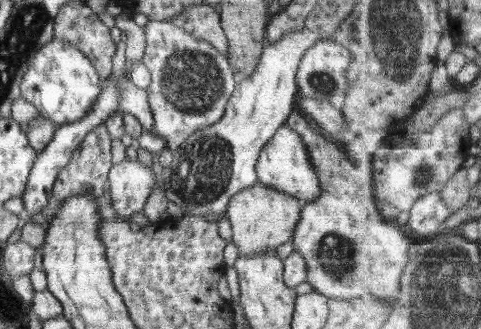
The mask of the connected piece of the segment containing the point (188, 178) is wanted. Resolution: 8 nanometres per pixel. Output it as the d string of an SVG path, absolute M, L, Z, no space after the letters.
M303 28L303 30L299 30L298 32L287 32L284 36L281 36L280 40L277 40L273 43L268 43L263 47L262 56L259 58L256 69L253 71L253 74L250 74L249 80L238 80L236 84L236 89L233 91L233 94L230 96L228 100L228 104L226 105L225 114L217 120L217 123L211 124L205 128L200 128L196 130L187 140L183 141L181 146L177 147L175 151L172 151L173 161L169 167L163 168L162 174L162 188L164 189L165 196L167 196L169 202L173 202L175 206L179 206L181 210L186 215L197 216L202 215L205 217L207 214L219 214L226 212L227 204L229 204L229 200L237 194L237 192L241 192L244 188L249 188L253 186L258 181L258 176L256 175L255 164L257 164L257 156L261 154L261 149L265 146L265 142L269 142L279 127L281 125L286 124L286 120L289 118L291 112L293 112L293 102L298 99L298 86L296 83L296 72L299 68L299 63L301 62L302 56L304 52L316 43L316 38L312 35L312 33L307 29Z

